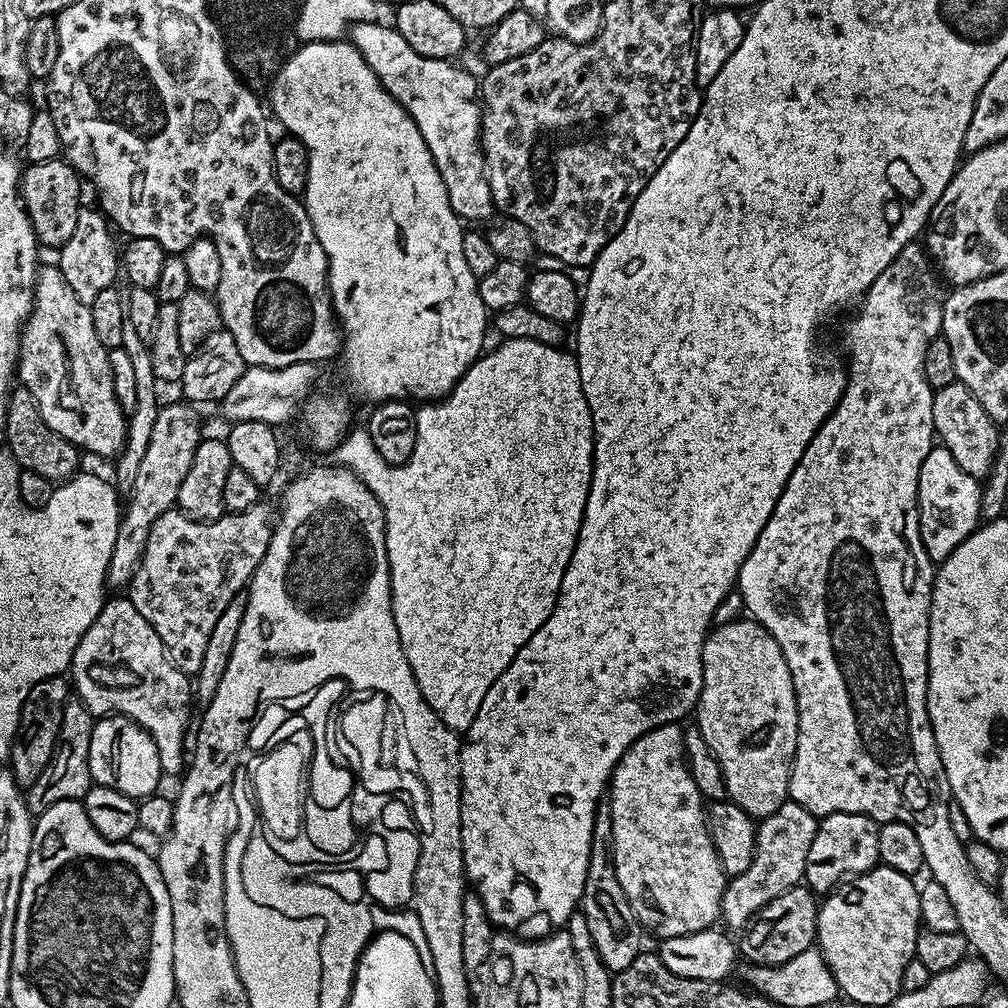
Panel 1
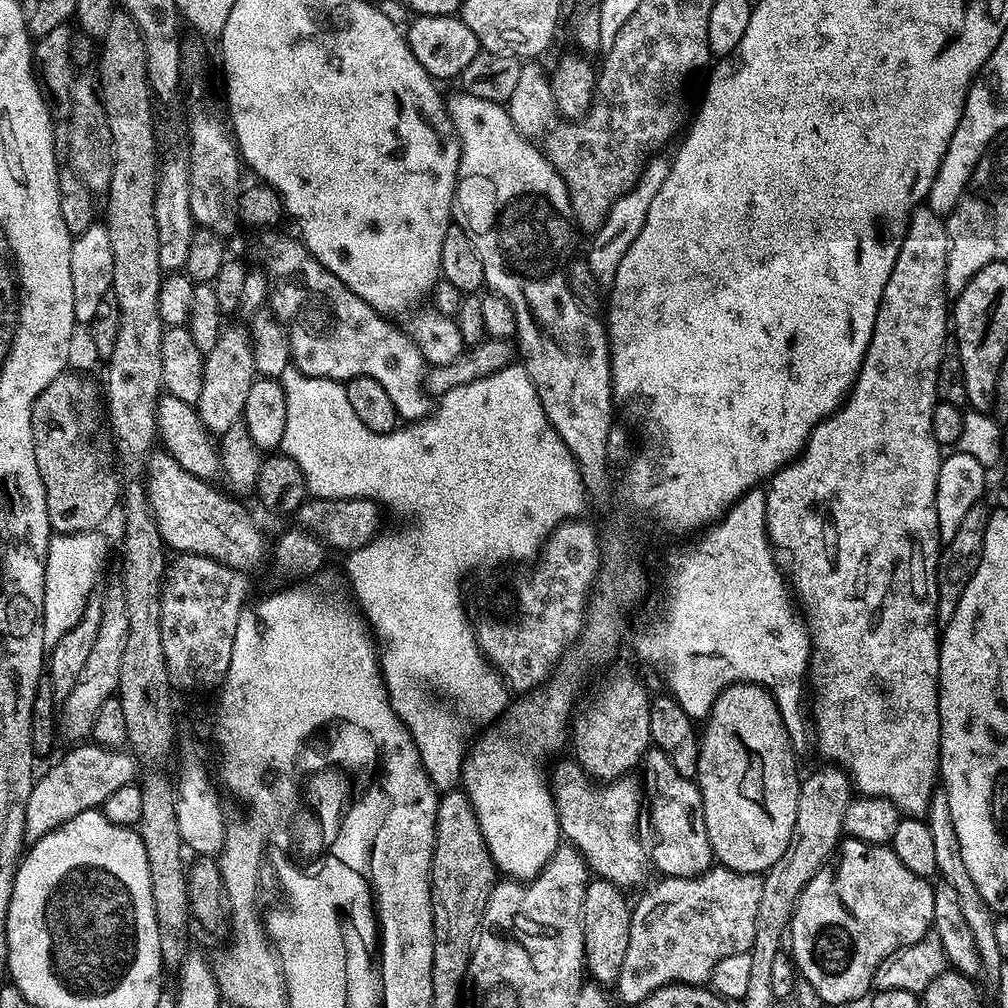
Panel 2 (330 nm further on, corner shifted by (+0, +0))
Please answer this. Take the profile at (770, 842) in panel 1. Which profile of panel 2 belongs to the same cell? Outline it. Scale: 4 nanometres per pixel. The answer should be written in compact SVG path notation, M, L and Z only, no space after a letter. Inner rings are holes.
M713 866L700 876L692 876L690 879L678 878L677 876L665 876L657 879L657 884L641 898L635 901L630 918L630 946L626 946L626 959L622 961L622 974L618 974L614 985L614 991L620 995L624 1004L639 1006L648 996L657 992L659 988L665 988L672 984L690 984L704 986L712 979L712 972L724 958L730 958L732 954L751 953L754 934L756 933L756 915L758 914L758 898L762 898L763 875L752 872L735 872L723 866Z

